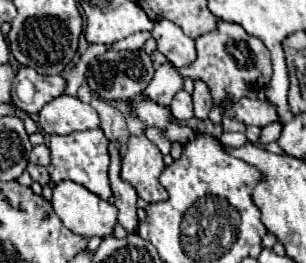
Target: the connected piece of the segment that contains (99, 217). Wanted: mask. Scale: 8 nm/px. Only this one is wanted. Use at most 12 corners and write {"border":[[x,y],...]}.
{"border":[[56,183],[52,207],[76,235],[114,233],[118,209],[78,183]]}

